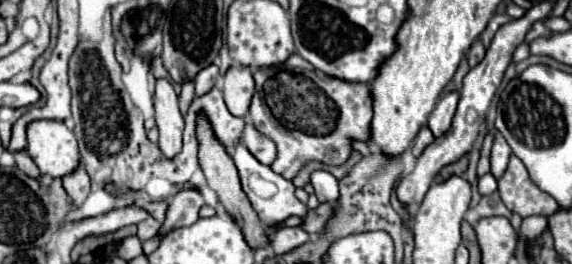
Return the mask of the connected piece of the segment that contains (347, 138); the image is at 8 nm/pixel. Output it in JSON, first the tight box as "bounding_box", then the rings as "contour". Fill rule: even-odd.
{"bounding_box":[250,57,372,179],"contour":[[[302,57],[296,59],[296,73],[302,73],[306,75],[308,79],[312,79],[316,85],[320,85],[330,99],[334,99],[338,102],[340,107],[340,121],[338,121],[338,127],[336,131],[332,131],[330,135],[320,135],[320,137],[314,137],[314,135],[304,135],[300,131],[290,131],[286,127],[282,127],[278,123],[278,119],[270,113],[268,105],[264,103],[264,95],[262,95],[262,85],[264,85],[264,69],[256,71],[254,73],[254,79],[256,79],[256,93],[252,97],[252,105],[250,105],[250,119],[252,119],[252,125],[264,133],[266,137],[270,137],[276,147],[278,147],[278,157],[276,161],[272,163],[272,169],[282,175],[284,179],[294,179],[298,175],[298,171],[308,163],[308,161],[320,161],[320,163],[326,163],[326,165],[344,165],[350,155],[352,155],[352,143],[354,141],[364,141],[368,143],[370,141],[370,121],[372,121],[372,95],[370,95],[370,85],[368,83],[346,83],[346,81],[340,81],[334,77],[326,75],[326,73],[320,73],[320,71],[306,71],[306,63]],[[341,94],[341,95],[338,95]],[[346,96],[346,98],[339,100],[339,97]]]}

